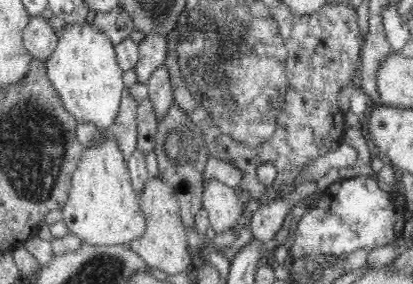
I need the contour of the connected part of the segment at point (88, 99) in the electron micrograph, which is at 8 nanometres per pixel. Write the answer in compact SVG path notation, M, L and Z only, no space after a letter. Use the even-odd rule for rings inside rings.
M88 22L68 23L62 30L56 30L57 42L51 55L45 60L48 79L64 103L64 108L76 119L76 122L93 122L96 128L108 128L115 121L121 103L124 71L118 65L115 46L108 35L102 33L94 24Z

